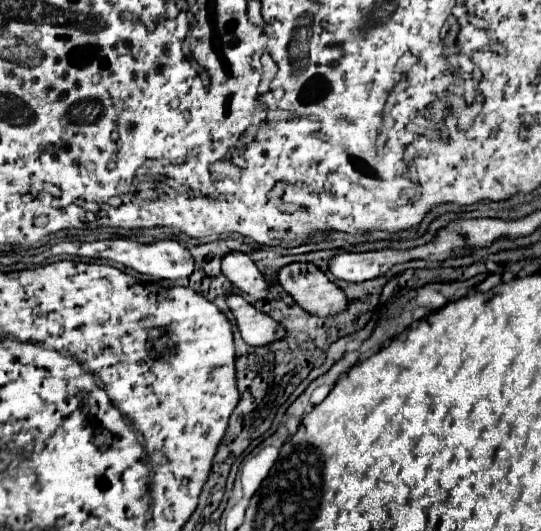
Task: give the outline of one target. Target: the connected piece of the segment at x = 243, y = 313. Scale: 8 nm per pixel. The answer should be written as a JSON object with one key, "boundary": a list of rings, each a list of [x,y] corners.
{"boundary":[[[230,292],[224,300],[228,308],[232,310],[236,318],[236,326],[246,344],[266,346],[272,340],[280,340],[284,336],[284,328],[278,322],[274,322],[270,316],[266,316],[264,312],[256,310],[252,304],[248,304],[242,298],[242,294]]]}

